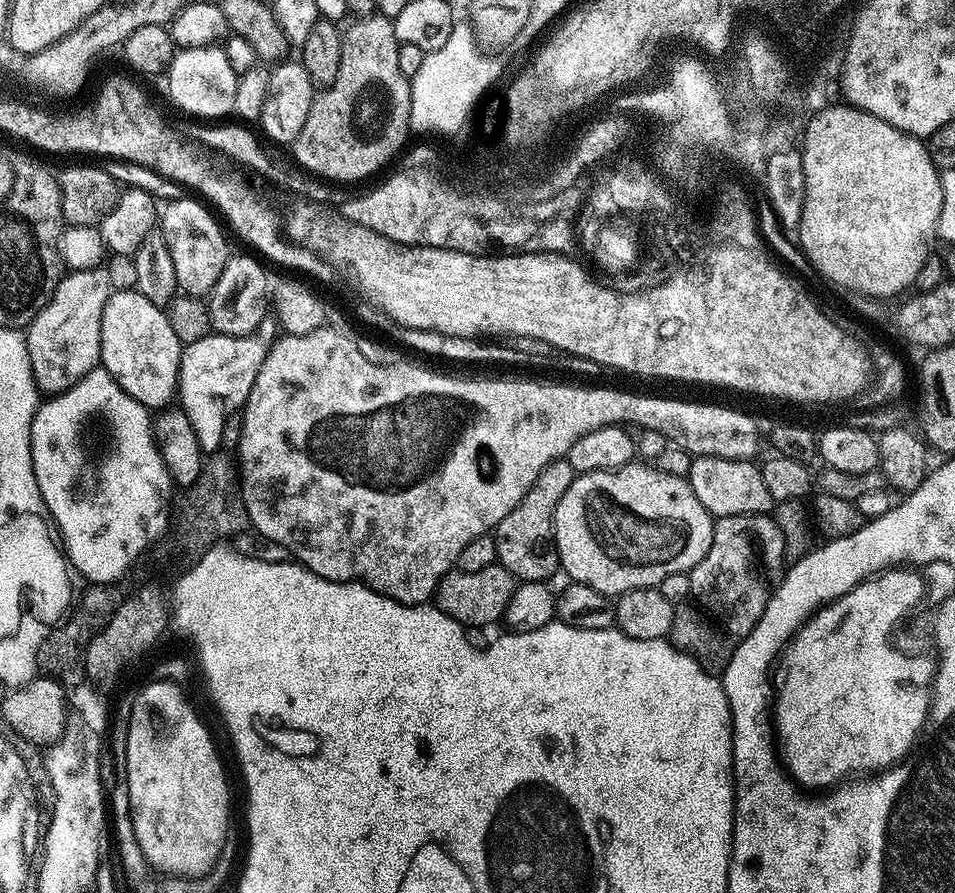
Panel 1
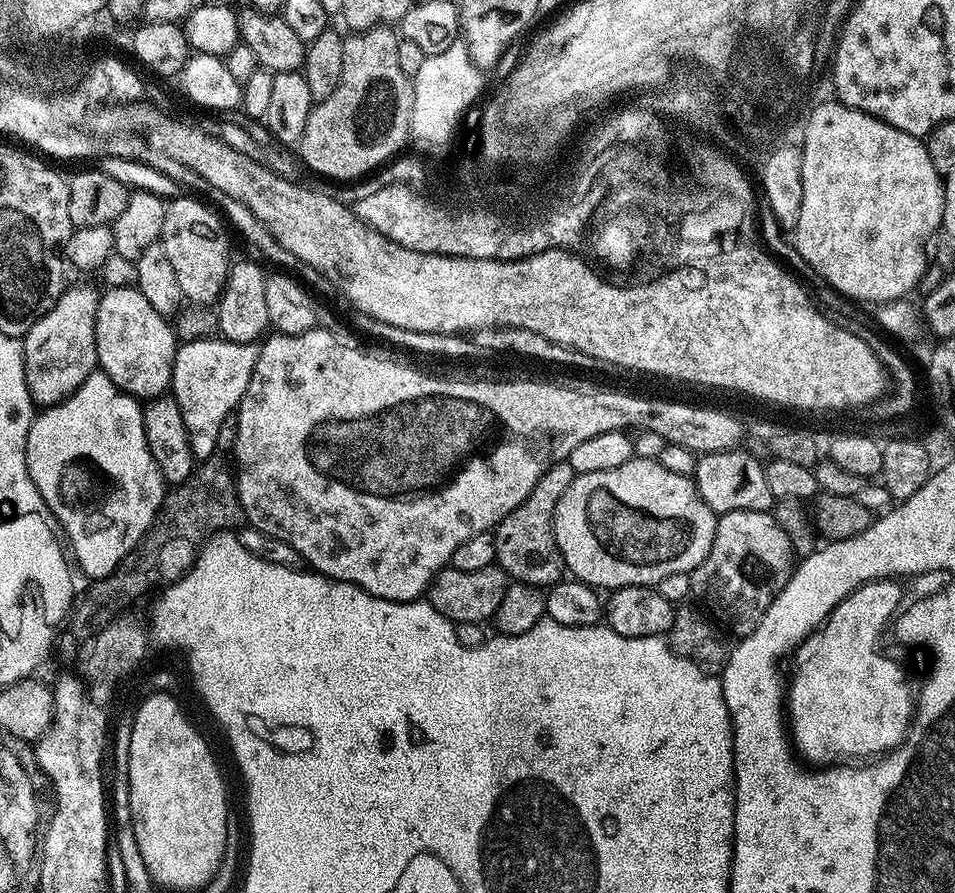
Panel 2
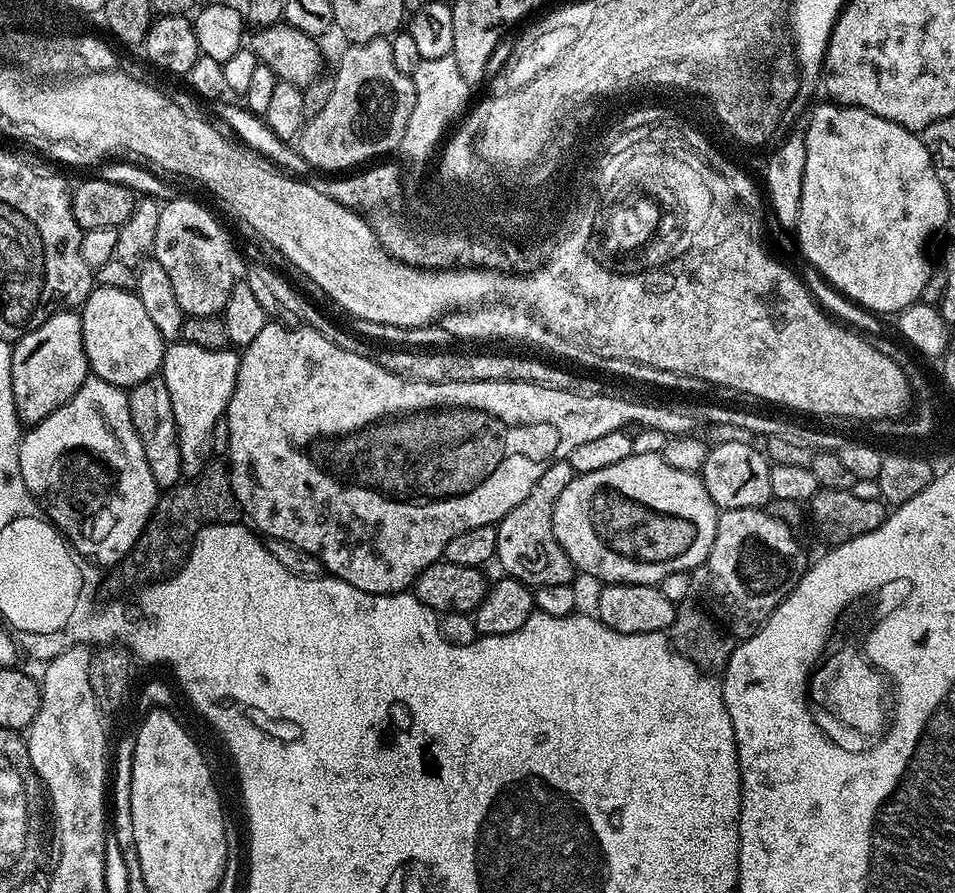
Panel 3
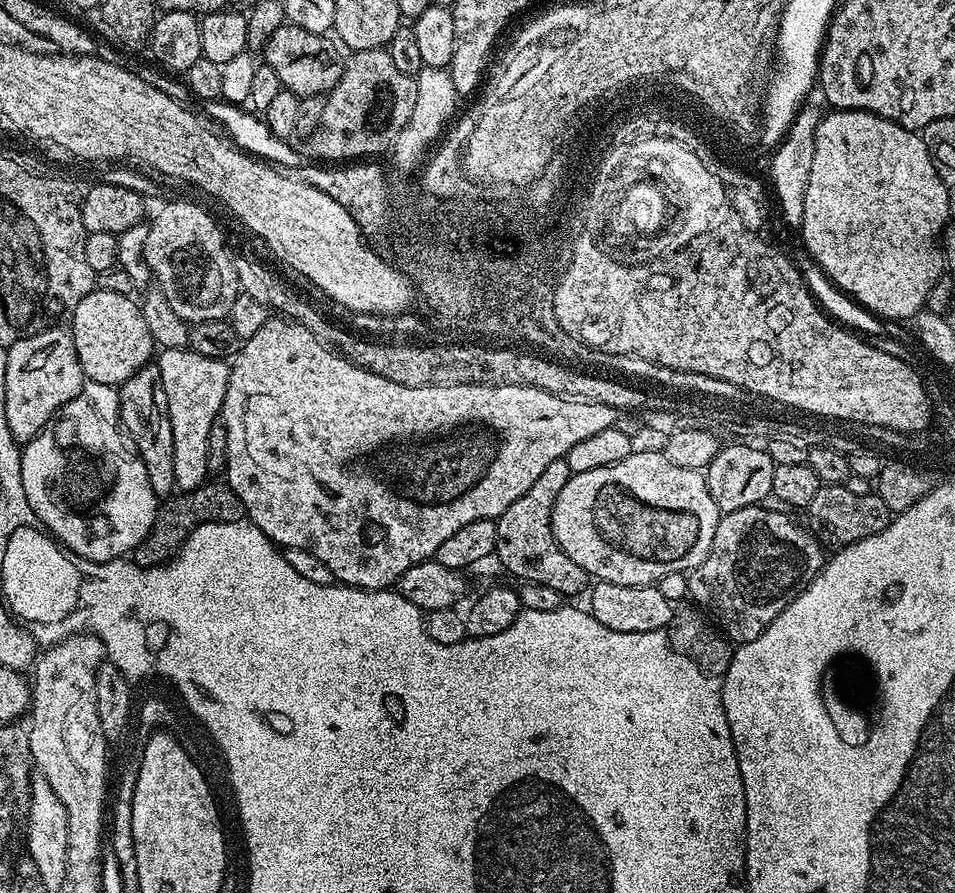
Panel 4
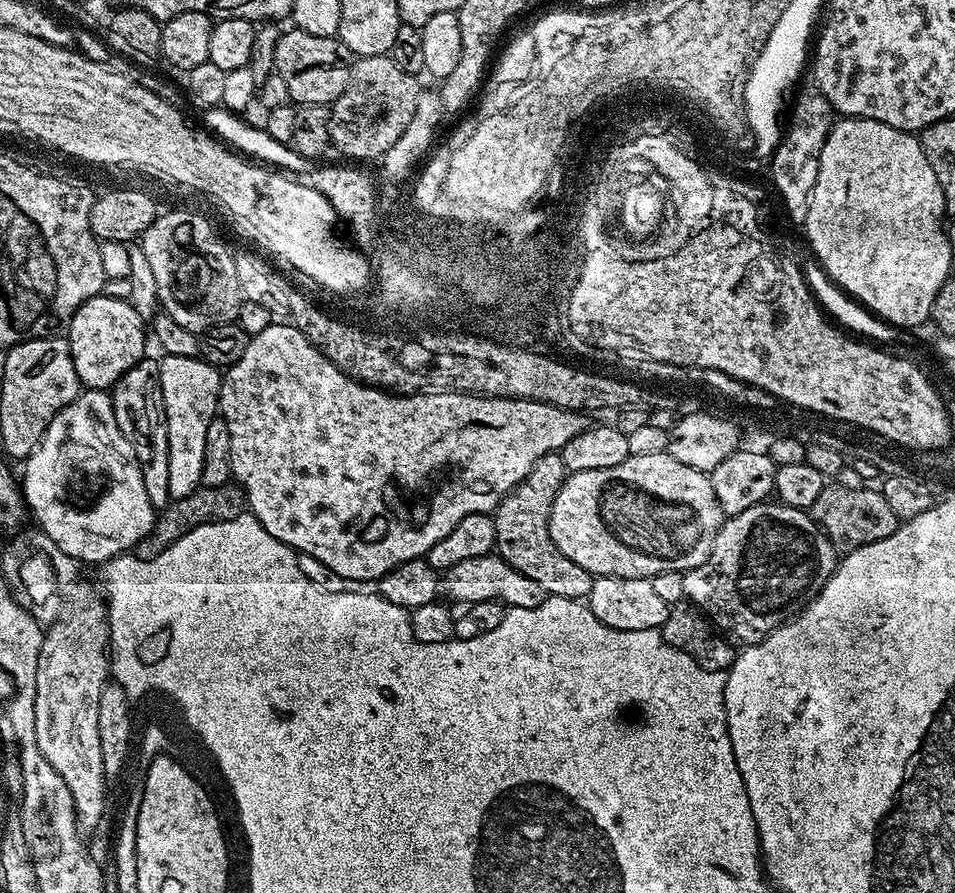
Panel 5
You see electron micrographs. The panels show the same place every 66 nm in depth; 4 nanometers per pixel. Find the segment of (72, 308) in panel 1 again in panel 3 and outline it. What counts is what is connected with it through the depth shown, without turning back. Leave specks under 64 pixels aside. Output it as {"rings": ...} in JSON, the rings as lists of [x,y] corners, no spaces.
{"rings":[[[61,310],[56,312],[38,330],[15,341],[12,347],[11,375],[13,379],[14,406],[25,425],[42,422],[58,406],[70,402],[74,394],[90,375],[86,350],[82,346],[82,322],[79,311]]]}

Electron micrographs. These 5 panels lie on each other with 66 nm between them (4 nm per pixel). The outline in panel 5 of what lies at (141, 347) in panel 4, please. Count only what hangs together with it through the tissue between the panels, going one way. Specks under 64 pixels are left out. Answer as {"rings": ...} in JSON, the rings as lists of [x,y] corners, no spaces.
{"rings":[[[106,295],[95,296],[86,301],[80,309],[72,315],[66,325],[66,339],[70,346],[70,354],[74,362],[74,370],[78,374],[81,385],[88,390],[108,390],[113,384],[130,370],[140,360],[145,359],[144,332],[146,336],[146,320],[134,310],[134,306],[126,300],[110,298]]]}

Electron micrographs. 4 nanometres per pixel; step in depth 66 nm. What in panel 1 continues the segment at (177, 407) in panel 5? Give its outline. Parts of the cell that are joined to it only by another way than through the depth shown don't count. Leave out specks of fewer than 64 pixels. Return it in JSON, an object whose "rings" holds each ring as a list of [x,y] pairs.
{"rings":[[[265,318],[249,336],[210,334],[198,342],[183,345],[178,404],[183,408],[186,418],[190,418],[190,426],[194,426],[201,452],[216,454],[221,451],[222,429],[226,426],[228,413],[243,409],[254,386],[254,378],[258,378],[258,370],[277,336],[273,321]]]}

